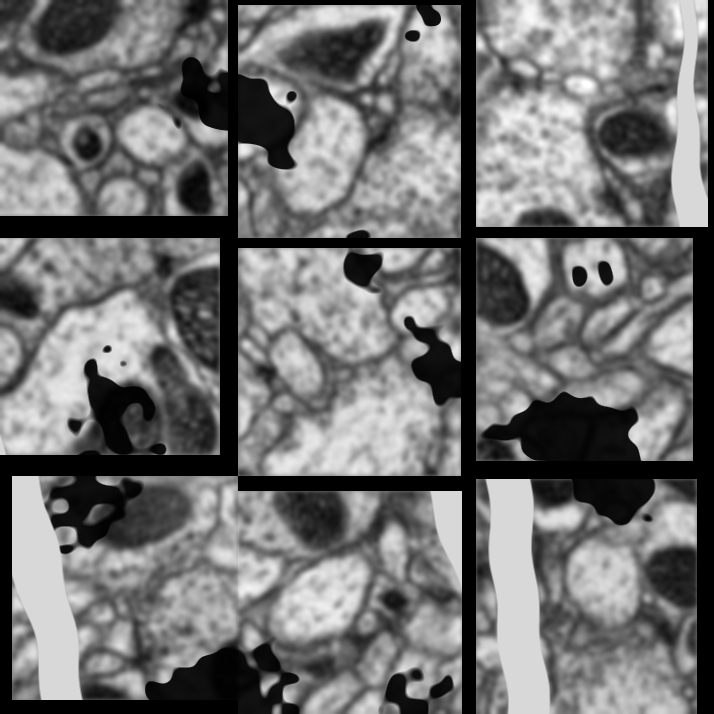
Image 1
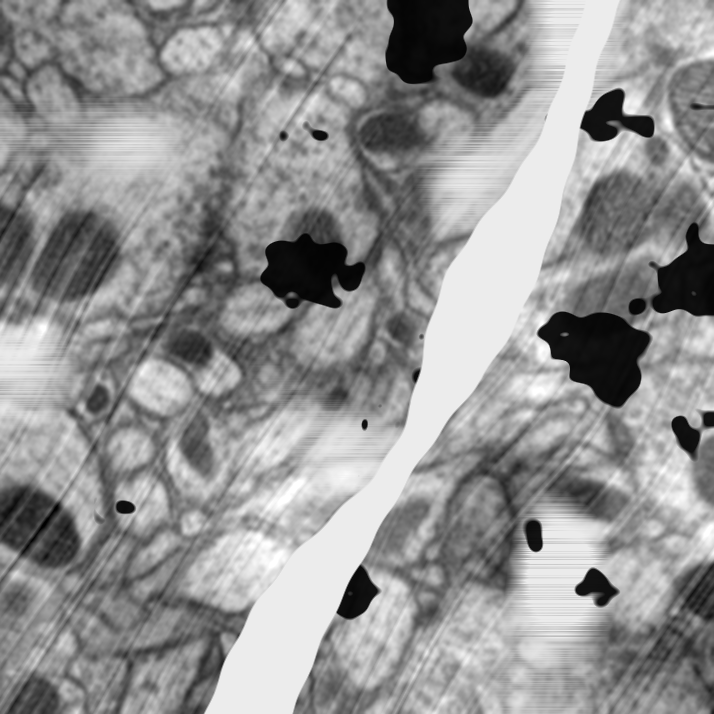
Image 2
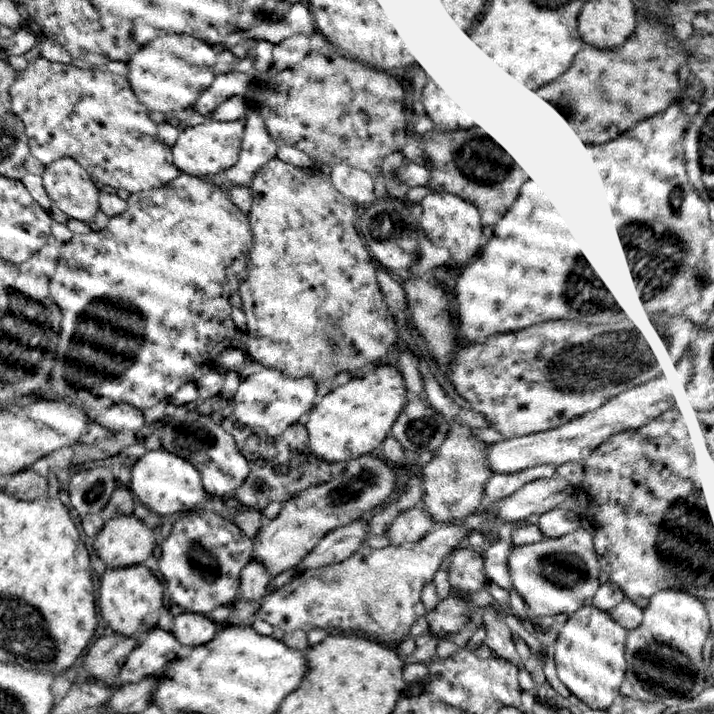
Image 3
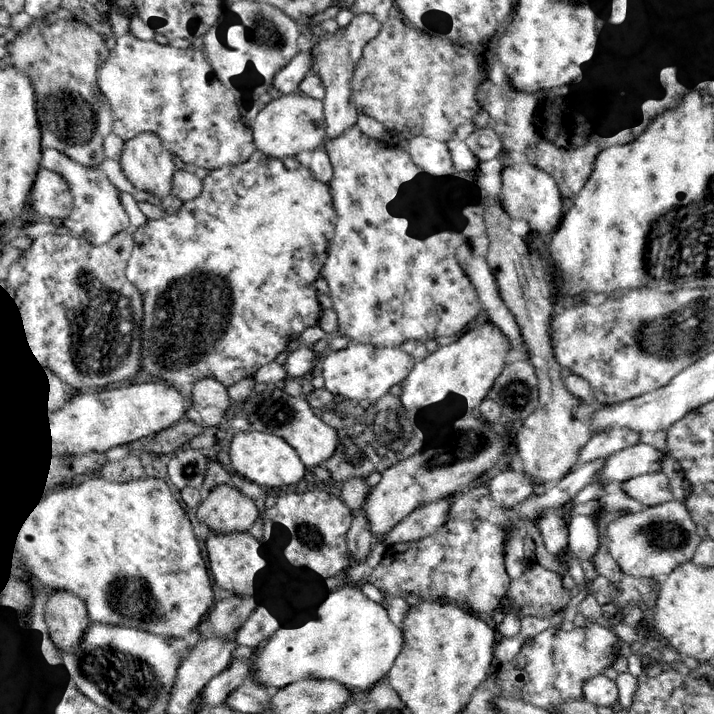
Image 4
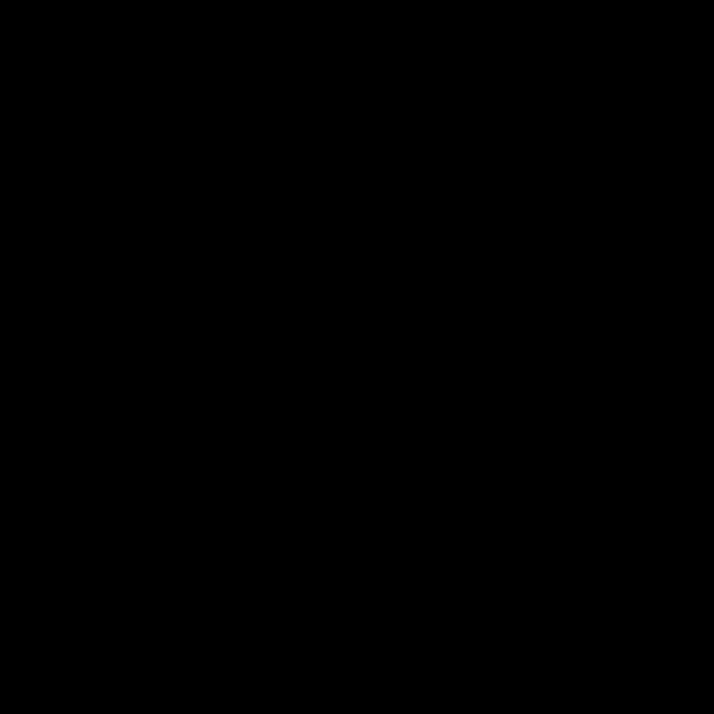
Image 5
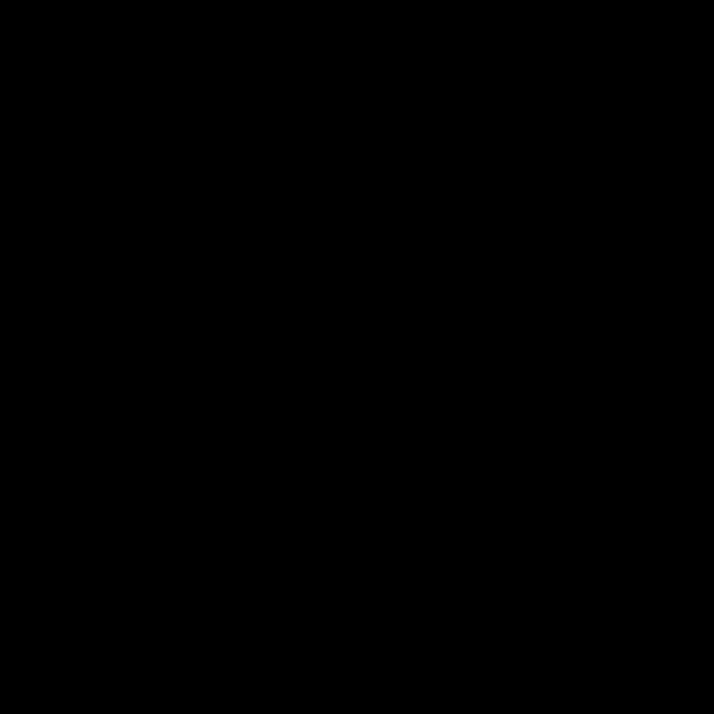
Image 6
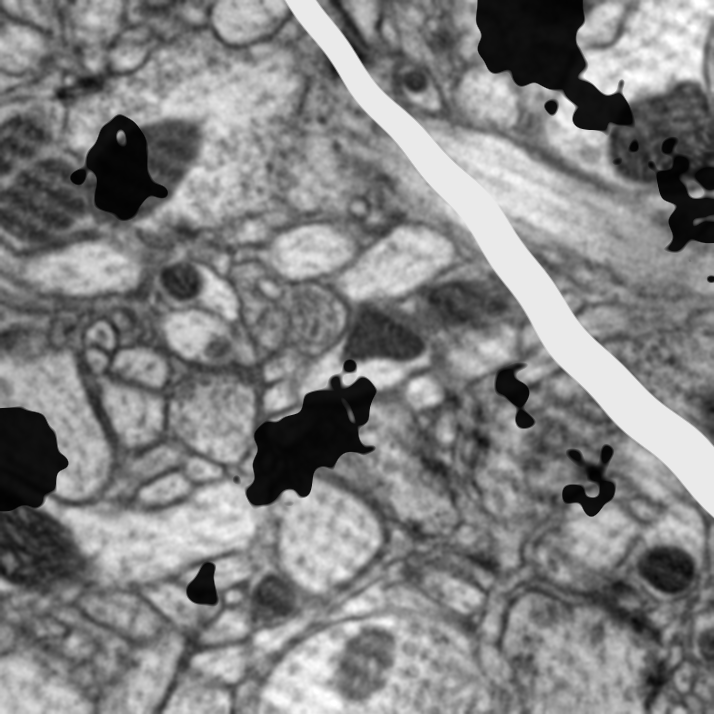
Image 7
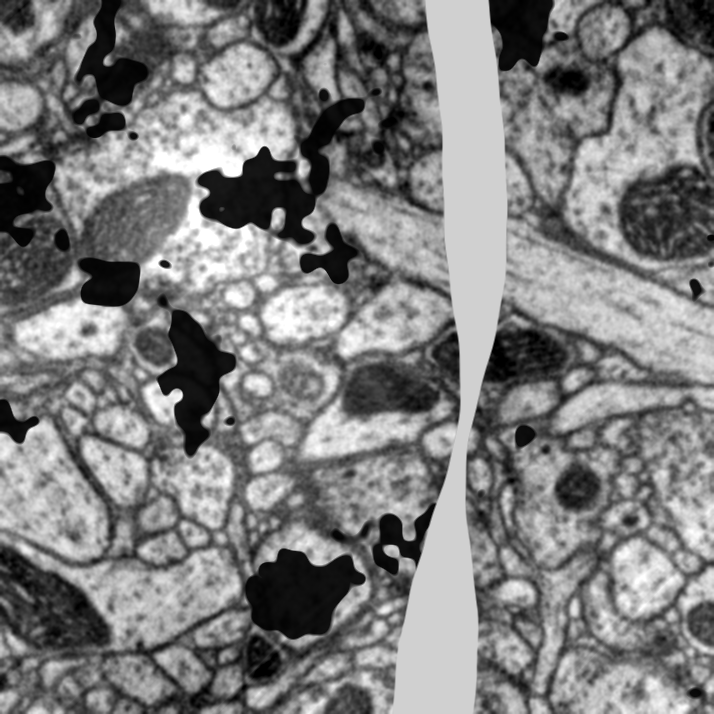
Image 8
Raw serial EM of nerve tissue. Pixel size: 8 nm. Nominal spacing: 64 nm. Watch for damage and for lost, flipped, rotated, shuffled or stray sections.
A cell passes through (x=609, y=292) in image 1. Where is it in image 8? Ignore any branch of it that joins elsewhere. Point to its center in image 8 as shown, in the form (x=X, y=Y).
(x=122, y=472)

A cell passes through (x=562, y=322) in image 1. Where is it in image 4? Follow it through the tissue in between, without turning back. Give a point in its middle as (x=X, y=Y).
(x=230, y=614)

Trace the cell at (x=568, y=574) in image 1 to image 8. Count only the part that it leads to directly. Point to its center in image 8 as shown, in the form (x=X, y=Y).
(x=645, y=579)

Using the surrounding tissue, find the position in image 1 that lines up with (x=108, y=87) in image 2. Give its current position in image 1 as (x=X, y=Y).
(x=345, y=350)

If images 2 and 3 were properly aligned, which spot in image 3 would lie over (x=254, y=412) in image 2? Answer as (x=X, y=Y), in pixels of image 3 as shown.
(x=262, y=510)

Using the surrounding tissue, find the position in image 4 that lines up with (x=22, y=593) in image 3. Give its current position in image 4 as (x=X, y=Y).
(x=131, y=565)

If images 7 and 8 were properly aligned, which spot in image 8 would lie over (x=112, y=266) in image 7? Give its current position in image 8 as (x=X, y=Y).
(x=89, y=327)

